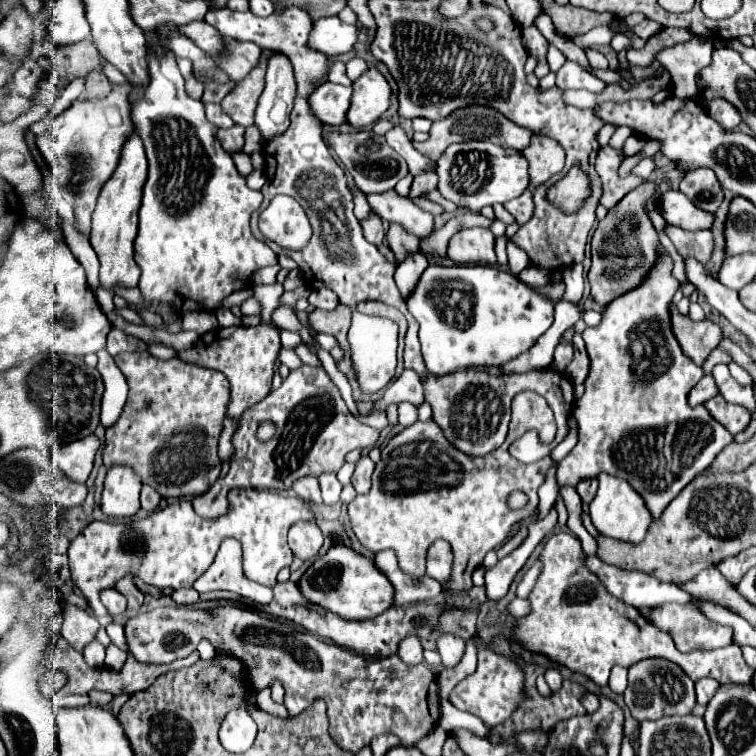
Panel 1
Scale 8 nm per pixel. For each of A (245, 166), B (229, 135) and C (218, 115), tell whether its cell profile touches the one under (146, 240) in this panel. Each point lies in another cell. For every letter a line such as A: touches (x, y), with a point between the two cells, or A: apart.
A: touches (235, 167)
B: touches (220, 143)
C: touches (208, 118)

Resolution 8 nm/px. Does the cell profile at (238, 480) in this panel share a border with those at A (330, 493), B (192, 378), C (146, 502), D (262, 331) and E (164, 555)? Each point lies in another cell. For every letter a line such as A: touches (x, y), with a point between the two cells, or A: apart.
A: touches (325, 473)
B: touches (207, 488)
C: apart
D: touches (237, 421)
E: touches (229, 502)

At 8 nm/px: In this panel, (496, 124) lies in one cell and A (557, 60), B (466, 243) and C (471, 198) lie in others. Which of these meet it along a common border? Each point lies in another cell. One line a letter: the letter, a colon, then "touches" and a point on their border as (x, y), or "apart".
A: apart
B: apart
C: touches (480, 140)

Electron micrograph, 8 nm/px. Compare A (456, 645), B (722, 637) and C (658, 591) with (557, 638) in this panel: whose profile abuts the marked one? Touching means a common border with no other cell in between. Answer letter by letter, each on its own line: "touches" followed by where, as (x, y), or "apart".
A: apart
B: touches (675, 643)
C: touches (605, 586)

